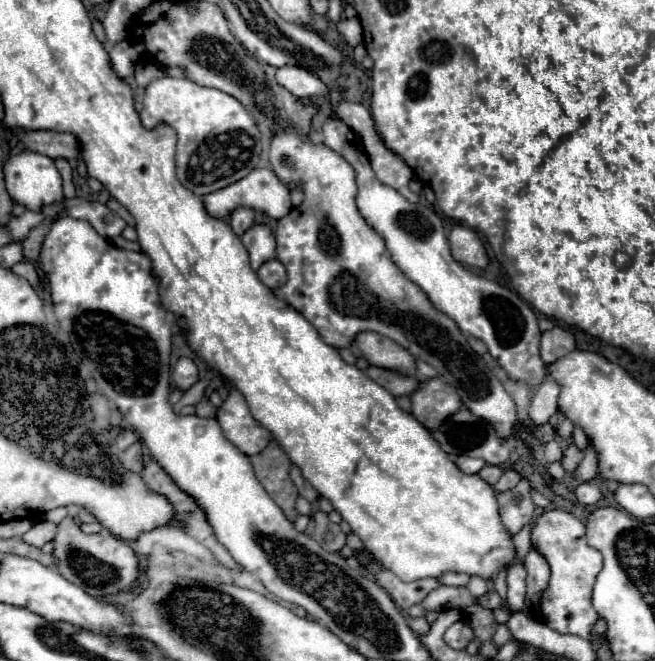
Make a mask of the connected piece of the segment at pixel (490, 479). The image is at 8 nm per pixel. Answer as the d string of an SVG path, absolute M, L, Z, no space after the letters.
M485 465L485 467L479 471L479 477L485 479L489 485L495 485L501 475L503 475L503 469L501 469L501 467L495 467L495 465Z

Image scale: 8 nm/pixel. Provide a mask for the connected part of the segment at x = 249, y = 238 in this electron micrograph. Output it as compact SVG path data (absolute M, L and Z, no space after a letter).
M253 225L243 237L243 247L249 253L251 267L257 271L265 261L275 259L275 239L267 225Z

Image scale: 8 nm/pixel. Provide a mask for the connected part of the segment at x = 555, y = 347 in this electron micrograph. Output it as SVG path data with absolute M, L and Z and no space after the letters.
M553 327L551 331L545 331L541 337L541 359L547 365L557 361L561 355L567 355L573 349L575 349L575 337L561 327Z

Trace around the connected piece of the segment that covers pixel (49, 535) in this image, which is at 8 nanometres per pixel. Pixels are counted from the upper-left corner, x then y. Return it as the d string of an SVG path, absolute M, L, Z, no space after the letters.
M39 521L35 523L25 535L23 535L23 541L27 545L33 545L33 547L43 547L45 543L49 543L57 533L57 525L55 523L49 523L49 521Z

